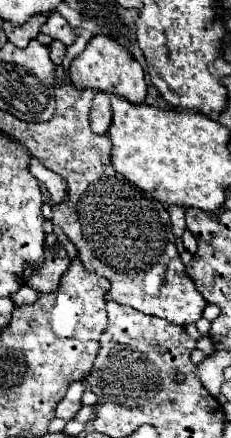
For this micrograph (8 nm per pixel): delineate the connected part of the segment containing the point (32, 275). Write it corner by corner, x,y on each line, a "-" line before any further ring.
48,234
46,242
44,242
44,262
40,268
32,268
28,266
24,270
24,284
38,290
38,292
52,292
58,288
60,276
66,272
70,258
64,250
64,246
56,240
56,234

